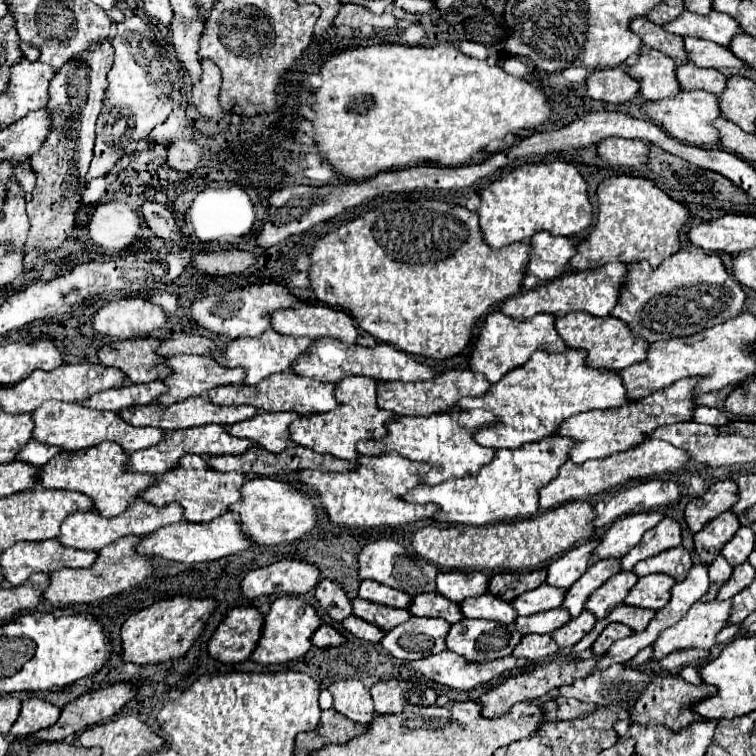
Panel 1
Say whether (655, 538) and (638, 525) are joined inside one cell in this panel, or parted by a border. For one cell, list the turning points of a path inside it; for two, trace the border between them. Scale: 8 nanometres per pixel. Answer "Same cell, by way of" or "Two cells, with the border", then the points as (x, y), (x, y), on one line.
Two cells, with the border (621, 558), (640, 543), (644, 533), (656, 527), (666, 516)

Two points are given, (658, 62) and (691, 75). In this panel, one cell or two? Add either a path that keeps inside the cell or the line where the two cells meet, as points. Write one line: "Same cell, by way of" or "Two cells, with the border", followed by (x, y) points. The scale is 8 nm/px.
Two cells, with the border (677, 64), (676, 77), (678, 80), (678, 85), (680, 86), (681, 90)

